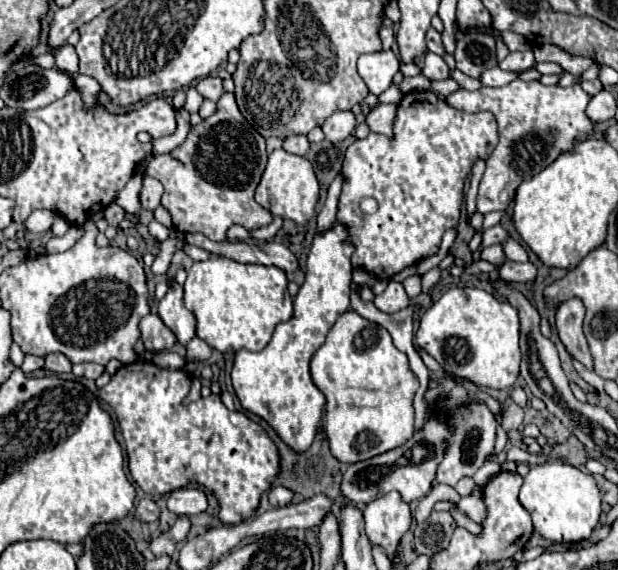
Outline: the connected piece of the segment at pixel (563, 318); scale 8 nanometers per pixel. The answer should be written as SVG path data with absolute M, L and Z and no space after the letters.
M566 300L556 310L556 330L560 336L560 342L564 344L566 352L574 356L578 362L582 362L588 370L594 368L584 332L582 332L582 320L584 320L584 304L582 300Z

